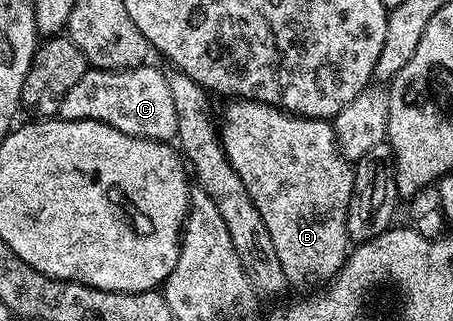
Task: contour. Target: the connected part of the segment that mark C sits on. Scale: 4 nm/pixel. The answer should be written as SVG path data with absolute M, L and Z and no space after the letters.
M153 64L136 66L130 70L99 70L86 69L83 80L67 92L61 101L60 117L67 122L79 120L95 120L107 124L124 134L130 134L136 138L149 138L152 142L169 142L177 137L177 120L175 103L172 100L171 88L164 73L157 71Z

